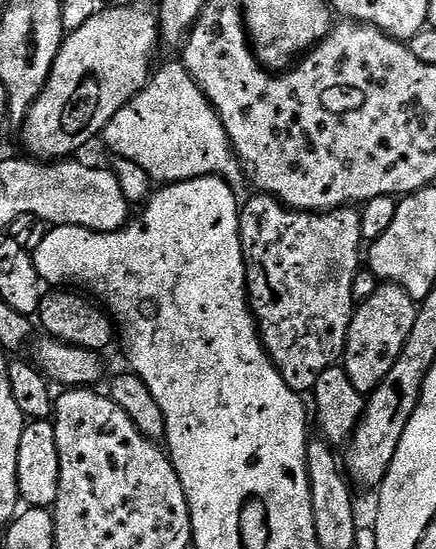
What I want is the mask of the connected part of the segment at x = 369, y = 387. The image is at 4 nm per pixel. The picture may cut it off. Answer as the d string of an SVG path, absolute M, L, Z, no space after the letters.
M391 283L381 284L370 299L355 306L344 344L342 367L358 392L370 395L380 386L382 379L390 375L390 367L398 363L398 355L402 355L402 347L406 347L406 339L410 339L410 331L414 331L417 308L417 302L406 295L402 287Z

